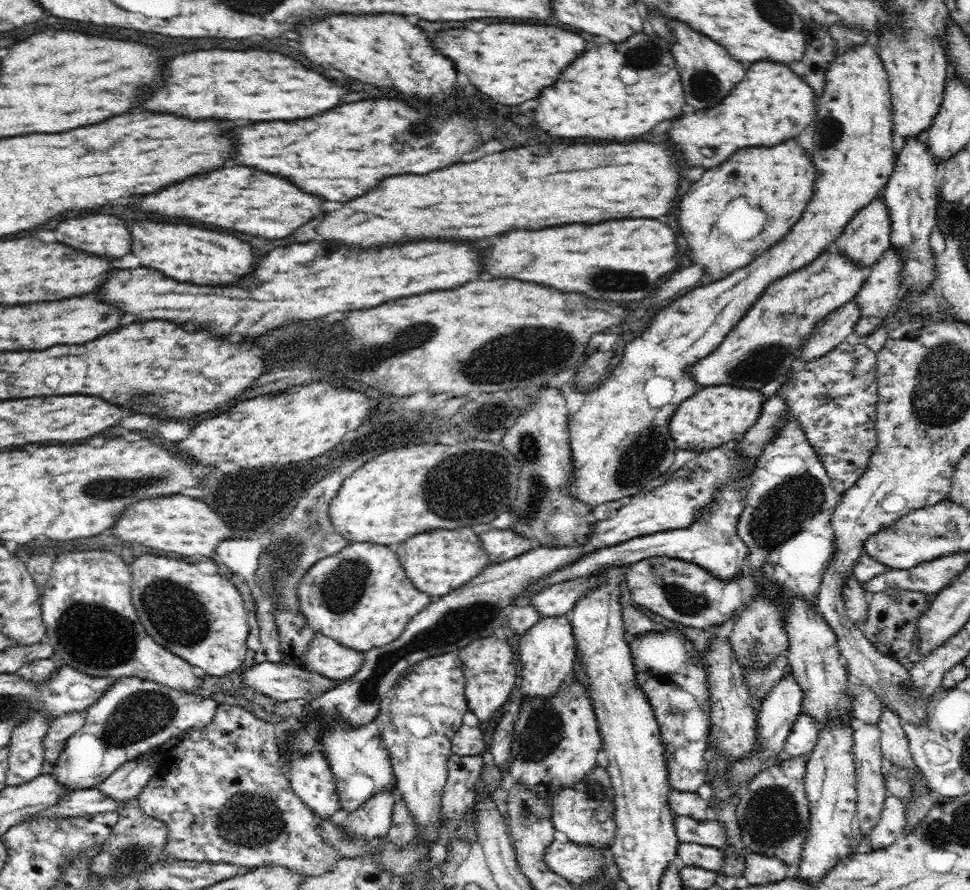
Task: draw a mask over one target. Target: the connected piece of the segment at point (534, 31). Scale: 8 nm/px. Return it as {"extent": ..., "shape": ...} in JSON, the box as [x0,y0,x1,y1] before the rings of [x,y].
{"extent":[434,24,586,104],"shape":[[[490,24],[482,32],[446,30],[434,40],[434,46],[446,54],[458,70],[464,70],[472,84],[500,104],[522,104],[536,98],[542,88],[554,84],[564,68],[576,60],[586,42],[582,36],[558,26],[538,24]]]}

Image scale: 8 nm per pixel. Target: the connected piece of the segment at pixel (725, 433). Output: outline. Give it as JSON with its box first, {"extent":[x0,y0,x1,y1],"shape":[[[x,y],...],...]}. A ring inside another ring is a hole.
{"extent":[672,386,766,453],"shape":[[[710,386],[696,392],[692,398],[684,400],[684,404],[676,408],[676,416],[672,416],[672,438],[678,449],[690,450],[694,453],[710,450],[730,442],[740,440],[752,424],[756,424],[766,398],[760,391],[736,386]]]}

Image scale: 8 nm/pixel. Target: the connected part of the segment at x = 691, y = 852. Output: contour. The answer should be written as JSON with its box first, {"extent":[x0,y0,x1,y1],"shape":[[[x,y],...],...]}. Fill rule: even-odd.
{"extent":[676,842,724,872],"shape":[[[688,842],[679,844],[676,859],[680,865],[718,872],[722,868],[724,855],[718,848]]]}

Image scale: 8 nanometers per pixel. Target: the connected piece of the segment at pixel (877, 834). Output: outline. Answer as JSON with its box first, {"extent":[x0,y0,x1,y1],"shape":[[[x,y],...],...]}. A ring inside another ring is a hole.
{"extent":[864,796,906,850],"shape":[[[887,796],[882,808],[882,814],[870,836],[864,842],[864,849],[878,850],[890,846],[897,838],[906,832],[906,804],[896,796]]]}

